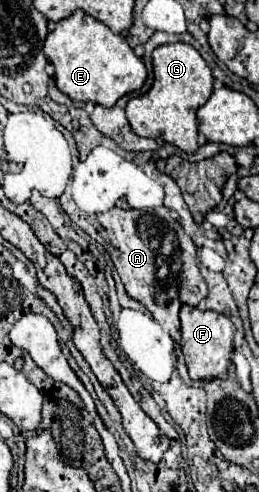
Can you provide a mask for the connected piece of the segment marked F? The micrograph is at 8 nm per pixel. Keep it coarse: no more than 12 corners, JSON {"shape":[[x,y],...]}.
{"shape":[[181,305],[189,377],[225,379],[233,323]]}

